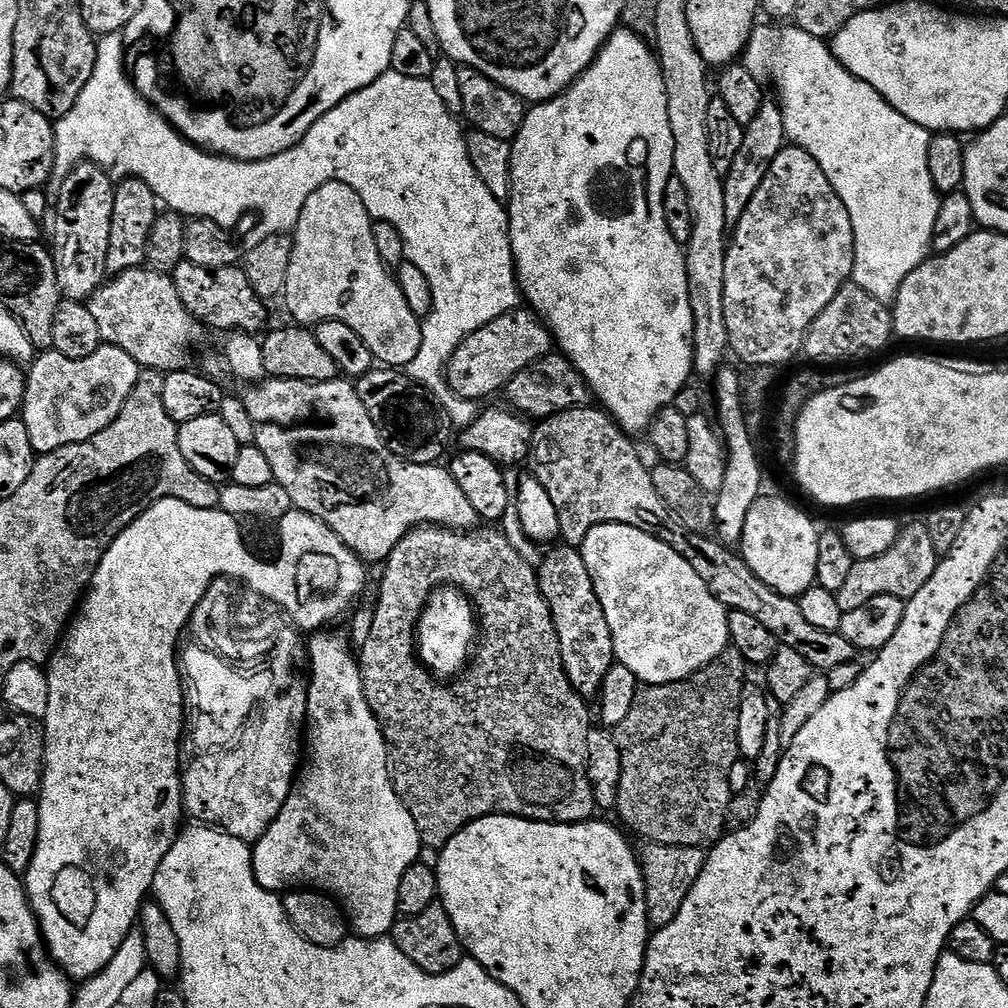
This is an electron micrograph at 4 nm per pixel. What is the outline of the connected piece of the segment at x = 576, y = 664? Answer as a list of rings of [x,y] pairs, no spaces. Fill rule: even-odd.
[[[556,546],[552,553],[545,555],[536,568],[536,577],[542,590],[542,598],[552,611],[554,630],[558,630],[560,657],[564,673],[580,696],[592,698],[599,693],[606,670],[616,663],[614,638],[606,614],[602,614],[602,602],[594,590],[594,582],[586,570],[582,554],[575,548]]]

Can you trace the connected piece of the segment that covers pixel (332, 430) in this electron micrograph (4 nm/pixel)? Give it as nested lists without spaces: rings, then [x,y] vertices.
[[[268,378],[245,388],[248,389],[242,392],[242,399],[246,414],[250,414],[250,422],[256,427],[255,445],[266,454],[274,469],[275,483],[290,494],[293,509],[317,516],[327,528],[338,534],[338,538],[342,538],[352,553],[369,565],[379,565],[387,560],[404,535],[421,524],[437,524],[440,528],[457,530],[477,527],[474,506],[470,506],[458,482],[454,482],[451,471],[439,463],[415,464],[393,454],[384,445],[378,426],[374,426],[370,414],[366,414],[362,398],[358,398],[355,387],[347,379],[302,382]]]

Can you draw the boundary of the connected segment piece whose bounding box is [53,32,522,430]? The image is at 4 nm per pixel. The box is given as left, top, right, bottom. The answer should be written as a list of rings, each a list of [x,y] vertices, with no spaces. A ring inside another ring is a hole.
[[[121,33],[99,37],[96,65],[90,81],[82,88],[70,113],[59,117],[54,124],[53,177],[62,182],[80,163],[96,164],[114,182],[144,180],[157,201],[169,211],[189,219],[212,221],[225,230],[232,230],[236,220],[243,221],[251,208],[260,208],[260,212],[264,212],[264,224],[260,224],[260,232],[252,236],[252,240],[258,242],[277,234],[291,233],[302,214],[302,206],[306,206],[306,198],[310,198],[318,186],[326,186],[326,182],[335,180],[350,186],[358,198],[362,198],[362,206],[366,206],[373,221],[389,224],[400,235],[406,260],[418,266],[430,282],[433,308],[422,320],[422,346],[418,358],[408,364],[407,375],[439,400],[457,429],[470,427],[478,415],[477,401],[461,400],[448,387],[448,363],[454,350],[458,350],[467,336],[521,307],[522,293],[516,279],[507,207],[494,198],[486,182],[478,178],[470,162],[465,129],[460,129],[461,121],[447,109],[430,80],[402,78],[402,74],[391,70],[383,72],[369,88],[356,92],[318,118],[318,122],[314,122],[314,126],[310,126],[307,134],[290,150],[274,154],[269,160],[229,160],[195,148],[154,112],[136,92],[137,87],[129,73],[128,76],[124,73],[124,60],[126,45]]]

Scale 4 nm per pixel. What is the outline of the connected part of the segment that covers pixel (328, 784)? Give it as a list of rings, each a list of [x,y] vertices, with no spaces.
[[[316,634],[311,637],[312,640],[307,641],[306,644],[306,656],[312,659],[312,680],[307,681],[308,685],[308,718],[306,721],[306,759],[303,761],[302,767],[299,769],[298,775],[292,785],[292,793],[286,798],[286,802],[282,806],[282,810],[278,814],[278,818],[274,818],[274,822],[270,826],[270,830],[266,830],[266,834],[262,834],[262,838],[256,841],[252,848],[252,869],[254,874],[258,878],[258,882],[266,890],[275,892],[277,894],[287,894],[293,890],[315,890],[325,896],[331,896],[333,900],[337,901],[340,905],[340,911],[344,913],[344,918],[348,922],[348,927],[357,937],[366,940],[379,940],[387,937],[391,933],[392,928],[396,925],[398,919],[398,885],[402,883],[402,874],[406,874],[406,870],[410,870],[410,866],[417,863],[420,859],[420,835],[418,834],[418,826],[414,826],[414,818],[410,814],[410,810],[406,810],[403,800],[400,799],[400,795],[396,793],[396,787],[392,785],[392,773],[388,770],[388,743],[382,738],[382,730],[378,726],[378,722],[374,718],[374,714],[370,710],[370,706],[366,702],[366,694],[364,693],[364,687],[362,686],[362,674],[360,673],[360,666],[357,657],[348,649],[348,644],[340,636],[324,636],[328,634]]]

